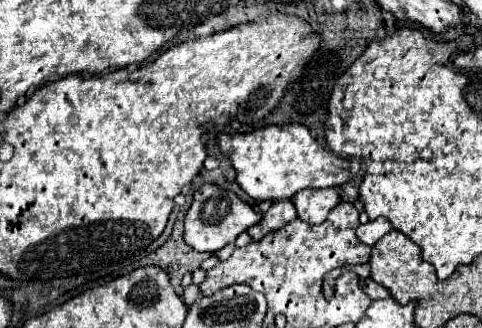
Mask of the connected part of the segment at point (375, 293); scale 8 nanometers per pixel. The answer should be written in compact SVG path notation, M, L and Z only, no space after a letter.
M361 279L361 289L363 289L371 299L387 299L387 297L391 297L389 289L385 289L383 285L375 283L373 279Z

